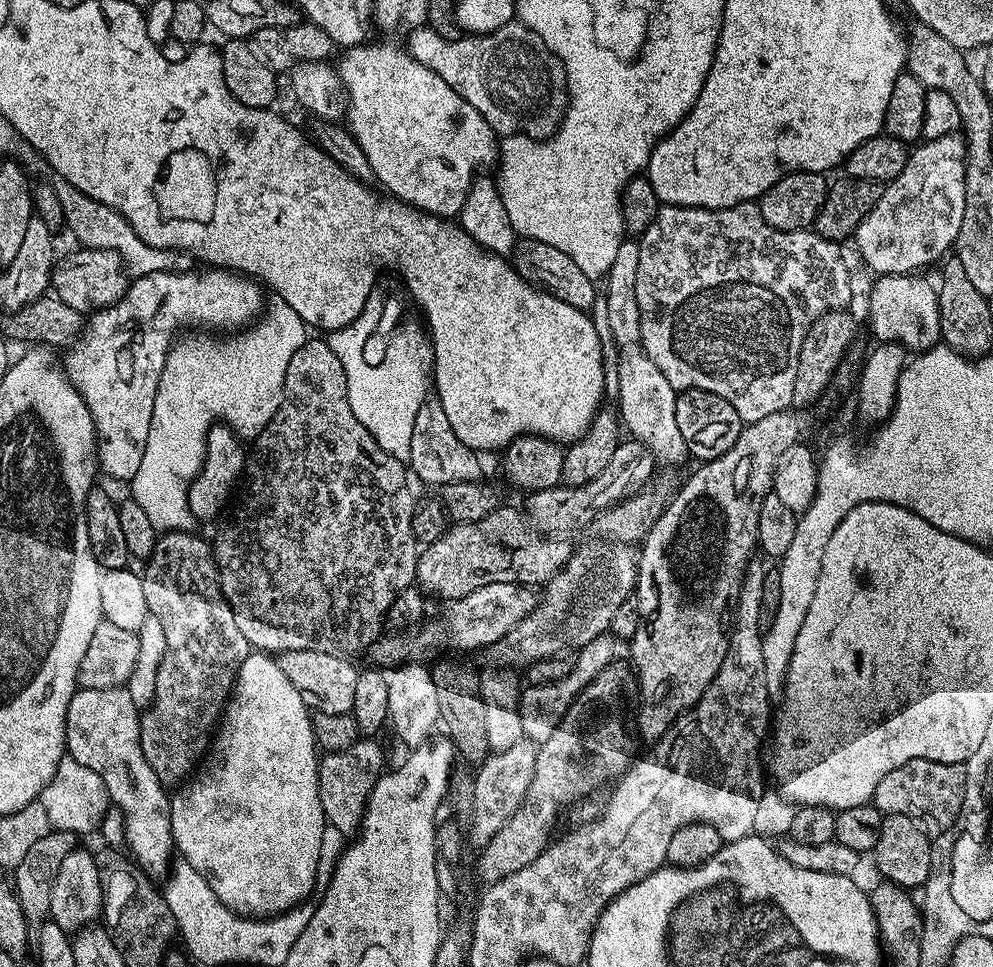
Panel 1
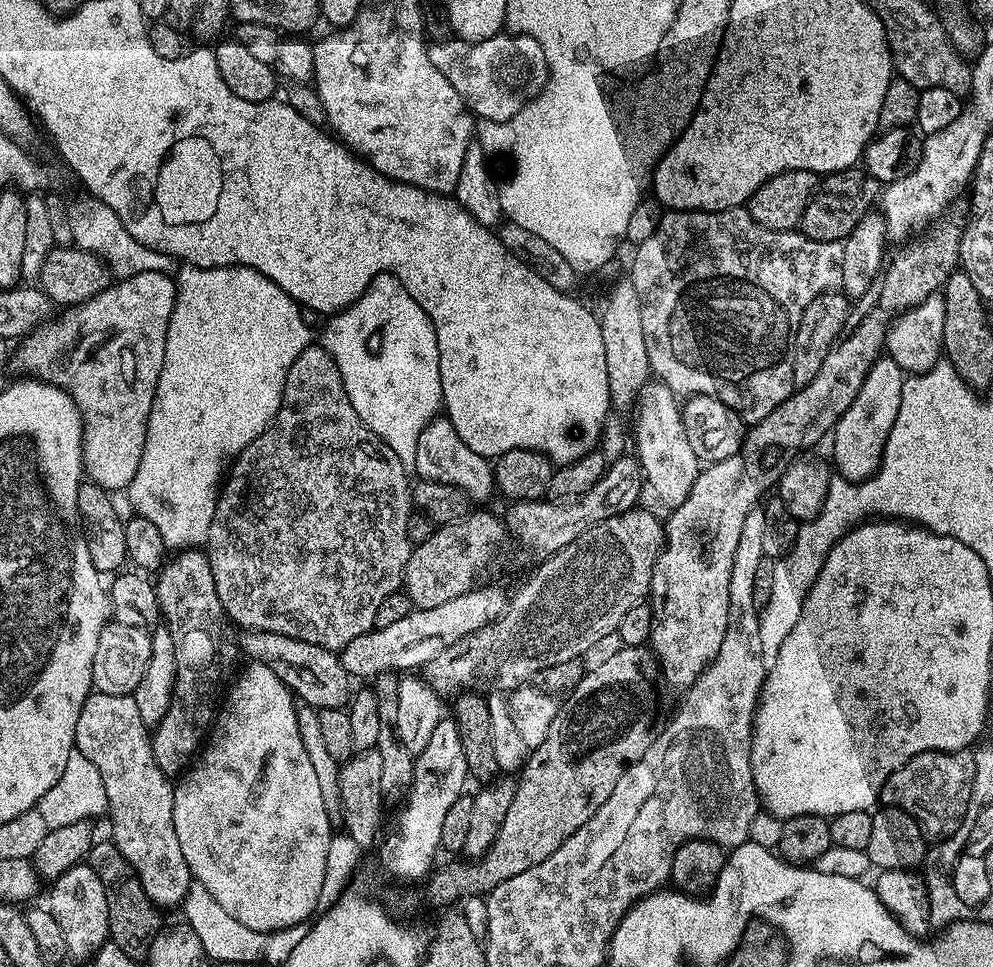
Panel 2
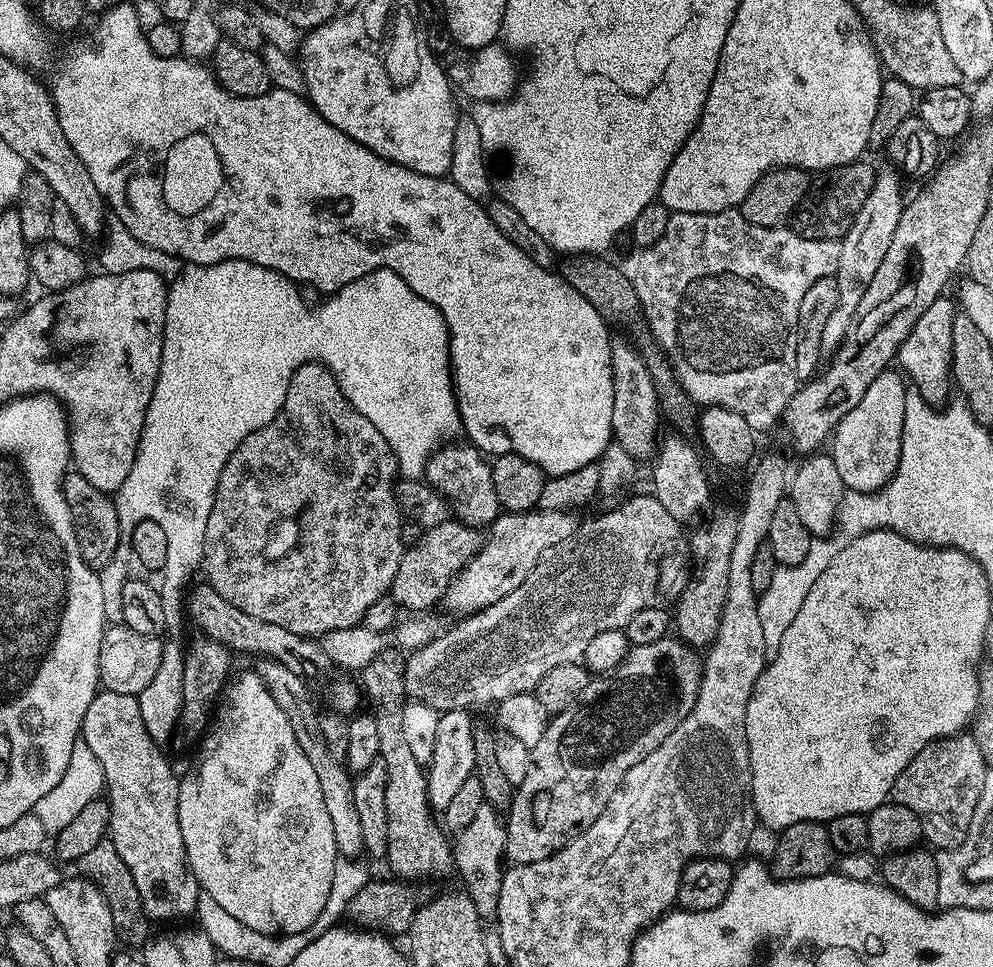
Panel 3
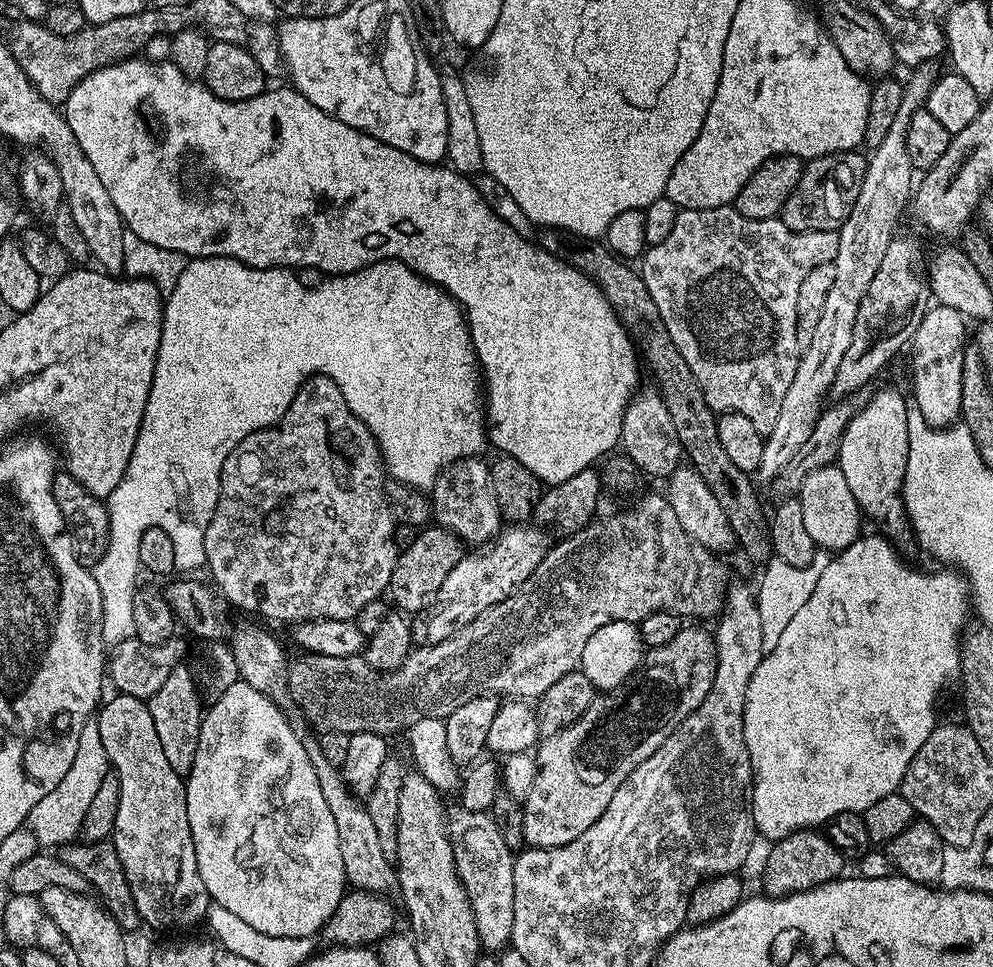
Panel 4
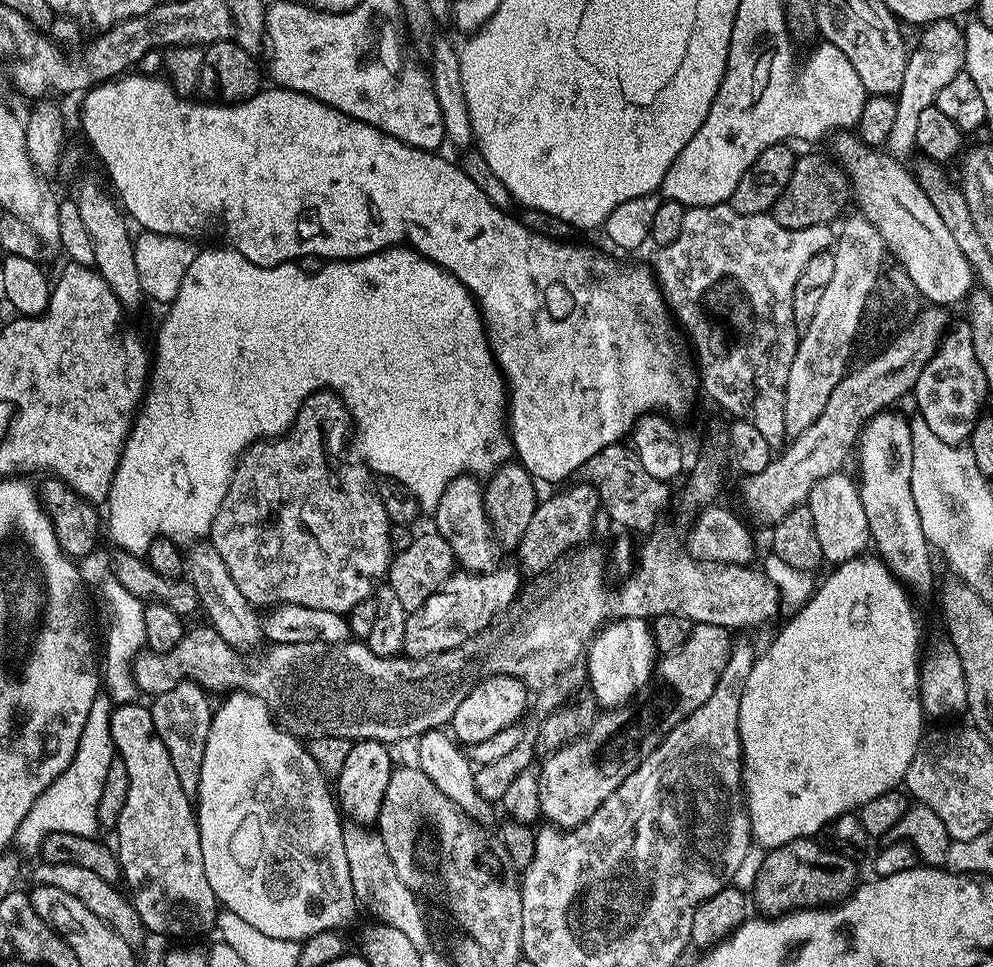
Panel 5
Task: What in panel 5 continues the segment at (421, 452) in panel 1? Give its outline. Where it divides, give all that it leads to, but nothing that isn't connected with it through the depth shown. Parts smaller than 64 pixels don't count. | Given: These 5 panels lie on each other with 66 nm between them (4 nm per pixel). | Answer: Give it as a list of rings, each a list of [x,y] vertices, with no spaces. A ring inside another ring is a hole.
[[[467,474],[454,478],[442,490],[442,498],[438,498],[438,506],[434,509],[436,524],[434,531],[446,540],[457,565],[465,572],[491,572],[497,567],[496,552],[498,545],[492,538],[492,525],[488,521],[488,511],[484,508],[484,490],[477,477]]]

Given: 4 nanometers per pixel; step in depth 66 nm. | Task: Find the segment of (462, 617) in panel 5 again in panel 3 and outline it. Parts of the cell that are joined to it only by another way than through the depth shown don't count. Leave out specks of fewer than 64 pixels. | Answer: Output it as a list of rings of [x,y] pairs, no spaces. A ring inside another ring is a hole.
[[[537,507],[531,512],[504,512],[490,525],[492,534],[483,541],[478,555],[460,571],[448,588],[446,605],[452,612],[475,613],[497,602],[506,594],[518,590],[522,582],[545,556],[575,534],[577,513],[572,510],[550,510]]]

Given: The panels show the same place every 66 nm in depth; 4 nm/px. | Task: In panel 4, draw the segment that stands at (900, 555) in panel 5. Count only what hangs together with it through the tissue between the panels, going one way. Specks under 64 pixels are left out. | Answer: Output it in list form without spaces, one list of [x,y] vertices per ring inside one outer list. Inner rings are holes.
[[[884,388],[868,400],[864,409],[857,411],[844,428],[840,439],[838,467],[850,486],[863,515],[876,524],[881,524],[883,535],[891,538],[897,545],[912,544],[913,533],[910,531],[908,518],[904,514],[904,479],[908,461],[908,417],[909,401],[904,401],[900,392]]]

